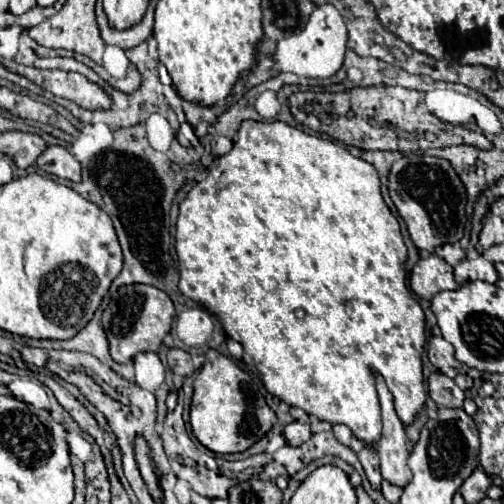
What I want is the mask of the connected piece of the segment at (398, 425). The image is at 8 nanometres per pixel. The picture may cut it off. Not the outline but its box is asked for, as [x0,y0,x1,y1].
[374,378,412,486]

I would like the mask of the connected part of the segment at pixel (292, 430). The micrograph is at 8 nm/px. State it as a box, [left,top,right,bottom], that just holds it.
[284,422,312,446]

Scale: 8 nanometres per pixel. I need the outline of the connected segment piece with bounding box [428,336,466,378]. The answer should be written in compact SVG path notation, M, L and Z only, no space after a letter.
M434 336L428 342L428 358L430 362L448 378L456 378L458 374L464 374L466 368L454 358L454 346L446 342L442 336Z

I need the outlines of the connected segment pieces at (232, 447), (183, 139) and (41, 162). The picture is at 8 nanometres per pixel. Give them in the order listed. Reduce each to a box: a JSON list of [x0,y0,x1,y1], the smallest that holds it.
[[190,350,276,454],[176,122,198,146],[36,146,82,182]]

